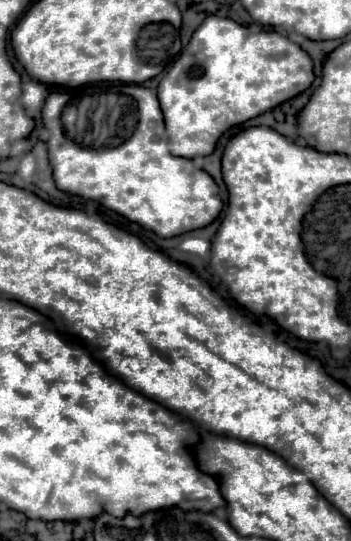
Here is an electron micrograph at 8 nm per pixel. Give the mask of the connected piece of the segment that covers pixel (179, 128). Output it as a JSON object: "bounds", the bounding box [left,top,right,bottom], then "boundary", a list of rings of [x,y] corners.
{"bounds":[158,16,316,158],"boundary":[[[208,16],[202,22],[202,26],[192,34],[186,52],[176,60],[176,64],[168,70],[168,74],[162,78],[158,86],[158,100],[164,112],[170,152],[182,158],[212,154],[220,136],[226,130],[240,126],[246,120],[252,120],[284,104],[290,98],[296,98],[298,94],[302,94],[312,86],[314,78],[316,76],[314,76],[312,58],[284,34],[278,32],[254,34],[230,18]]]}

